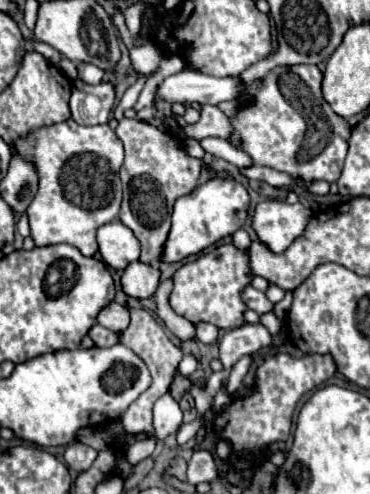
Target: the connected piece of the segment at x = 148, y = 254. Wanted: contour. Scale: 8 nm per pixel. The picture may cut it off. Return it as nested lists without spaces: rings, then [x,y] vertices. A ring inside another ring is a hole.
[[[123,118],[115,132],[125,144],[125,162],[121,166],[123,204],[119,218],[141,242],[139,260],[155,266],[169,234],[173,204],[179,196],[185,196],[197,188],[203,162],[189,156],[173,132],[159,130],[149,122]]]

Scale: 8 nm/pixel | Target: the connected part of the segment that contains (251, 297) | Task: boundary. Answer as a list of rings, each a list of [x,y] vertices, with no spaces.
[[[253,286],[243,288],[241,298],[243,298],[245,306],[247,306],[247,308],[251,308],[251,310],[255,310],[257,314],[265,314],[265,312],[271,312],[271,310],[273,310],[273,304],[267,300],[267,296],[265,296],[263,292],[255,290]]]

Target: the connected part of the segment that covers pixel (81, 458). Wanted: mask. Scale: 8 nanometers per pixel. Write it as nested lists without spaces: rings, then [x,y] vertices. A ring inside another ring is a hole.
[[[71,442],[71,444],[67,444],[67,448],[65,448],[65,462],[67,462],[67,466],[69,466],[71,470],[75,470],[75,472],[87,470],[87,468],[93,464],[95,458],[97,458],[97,452],[95,452],[91,446],[87,446],[87,444]]]

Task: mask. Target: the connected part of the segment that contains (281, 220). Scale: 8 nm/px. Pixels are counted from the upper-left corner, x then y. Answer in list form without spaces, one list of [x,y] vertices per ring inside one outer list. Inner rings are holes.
[[[263,200],[255,206],[251,228],[271,252],[281,254],[303,236],[311,216],[311,208],[301,202],[287,204],[281,200]]]

